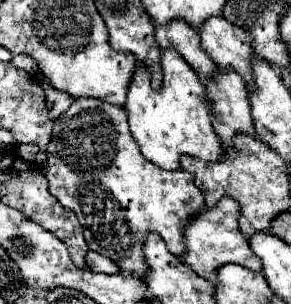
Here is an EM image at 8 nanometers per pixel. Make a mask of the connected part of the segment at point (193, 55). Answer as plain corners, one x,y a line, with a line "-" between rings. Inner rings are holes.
174,18
162,26
154,26
154,38
160,48
176,48
200,78
206,78
206,74
210,74
210,70
214,70
216,66
200,48
198,32
182,18

